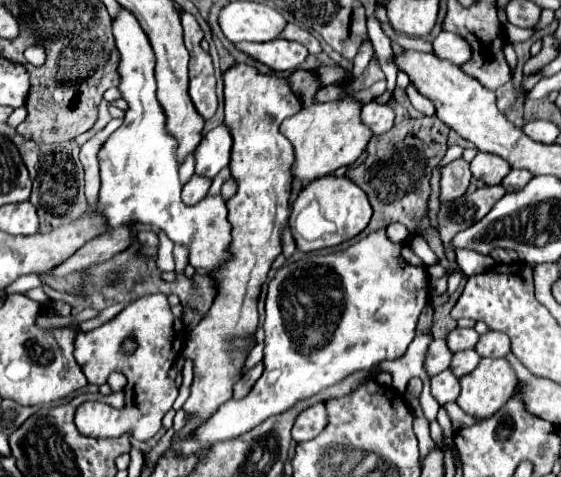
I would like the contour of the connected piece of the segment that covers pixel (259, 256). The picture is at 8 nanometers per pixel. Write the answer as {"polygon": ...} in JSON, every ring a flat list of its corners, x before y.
{"polygon":[[234,64,230,70,224,72,224,126,228,126,230,134,232,134,232,160,230,160,230,170,232,170,232,178,238,184,238,192,226,202,228,206,228,220,232,224,232,244,230,244,230,252,234,254,234,258,224,266,224,270,220,270,218,278,220,278,220,292,216,294,216,300,210,308,210,312,202,318,200,324,196,324,190,332,188,338,184,342,184,350,182,354,192,358,194,362,194,382,190,388,190,398,184,404,184,410,192,414,190,422,174,436,174,438,184,438,186,434,190,434,200,422,204,422,220,404,224,404,226,400,232,398,232,386,238,380,240,368,246,360,244,354,226,354,224,352,224,338,234,338,234,336,252,336,256,332,258,326,258,310,256,310,256,300,260,294,260,286,264,284,270,264,274,262,274,258,282,252,280,248,280,236,288,222,290,216,290,184,292,184,292,174,290,174,290,166,292,166,292,144,278,132,282,120,294,116,296,112,300,112,300,104,294,96,294,92,290,90,288,82,282,76,264,76,260,74,256,68,246,66,246,64]]}

